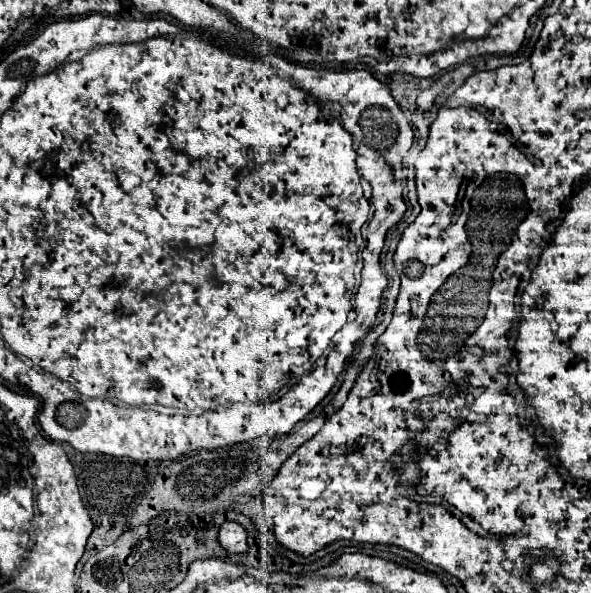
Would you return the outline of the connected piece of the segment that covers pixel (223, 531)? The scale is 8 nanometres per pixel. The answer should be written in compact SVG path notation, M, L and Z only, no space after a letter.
M225 521L219 529L219 543L231 553L245 553L247 551L245 527L235 521Z

